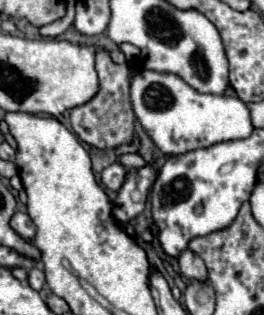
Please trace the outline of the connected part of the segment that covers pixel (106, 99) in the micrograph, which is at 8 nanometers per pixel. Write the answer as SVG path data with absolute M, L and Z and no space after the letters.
M100 52L100 56L96 56L96 70L100 76L100 92L88 104L82 104L70 112L70 124L78 138L86 144L94 148L114 148L132 140L136 116L130 104L130 82L136 74L136 66L114 64L108 52Z

